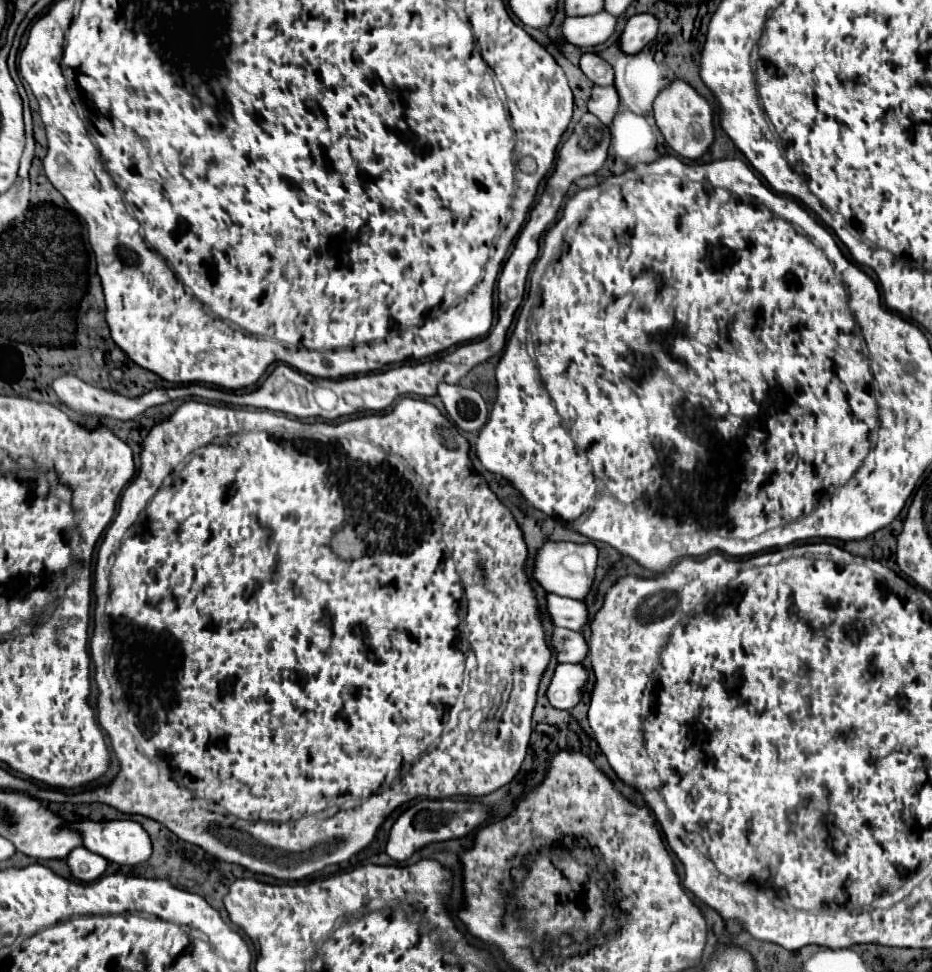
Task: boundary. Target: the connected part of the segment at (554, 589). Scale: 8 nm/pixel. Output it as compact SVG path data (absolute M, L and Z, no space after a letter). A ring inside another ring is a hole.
M544 542L544 546L538 550L532 576L534 580L552 594L558 596L568 596L574 600L584 600L588 594L592 582L594 582L594 570L596 570L596 558L598 550L592 542L588 544L574 544L574 542Z

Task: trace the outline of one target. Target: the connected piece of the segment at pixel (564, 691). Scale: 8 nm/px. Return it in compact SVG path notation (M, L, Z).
M558 664L546 690L548 702L558 710L570 710L580 702L582 688L588 680L584 666L580 664Z

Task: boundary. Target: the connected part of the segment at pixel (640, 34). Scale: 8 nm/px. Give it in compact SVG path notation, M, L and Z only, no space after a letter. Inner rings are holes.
M636 14L632 16L620 38L618 38L618 46L624 54L638 54L648 42L652 42L658 34L658 18L652 14Z

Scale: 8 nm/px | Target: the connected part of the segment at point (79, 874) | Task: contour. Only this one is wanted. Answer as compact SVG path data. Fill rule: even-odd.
M78 846L74 848L68 858L66 858L66 864L70 868L70 874L76 878L76 880L82 880L82 882L94 882L98 880L104 870L106 870L106 860L98 854L92 854L90 850Z

